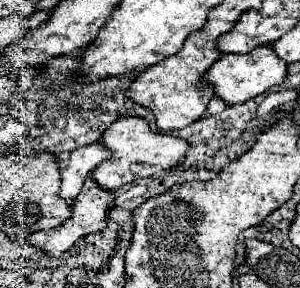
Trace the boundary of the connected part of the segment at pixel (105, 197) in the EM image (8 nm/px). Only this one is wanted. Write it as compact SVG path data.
M91 176L85 178L85 184L79 192L79 196L73 200L73 216L69 220L65 220L65 224L59 224L57 228L49 228L45 232L35 232L35 234L29 234L29 236L19 236L19 240L25 240L25 244L33 244L33 246L41 246L41 250L49 256L61 256L63 252L67 252L79 238L87 236L87 234L97 234L101 232L109 220L109 210L111 210L111 204L115 200L115 194L101 188Z

